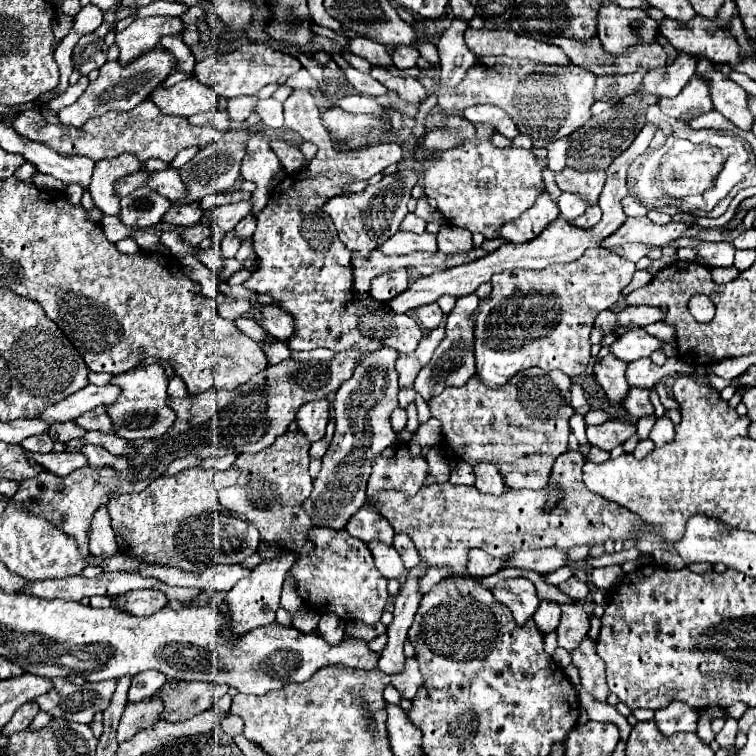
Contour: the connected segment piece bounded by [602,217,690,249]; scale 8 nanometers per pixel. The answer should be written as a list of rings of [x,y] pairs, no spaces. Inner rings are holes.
[[[628,217],[624,225],[610,235],[602,243],[602,247],[618,247],[624,243],[642,243],[650,247],[662,247],[674,239],[678,239],[690,225],[686,223],[674,223],[670,221],[668,225],[656,225],[648,217]]]

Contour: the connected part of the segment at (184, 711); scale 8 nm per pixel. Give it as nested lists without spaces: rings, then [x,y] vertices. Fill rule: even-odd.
[[[166,681],[154,697],[164,705],[160,719],[164,721],[186,721],[210,707],[214,707],[214,683],[188,683],[188,681]]]

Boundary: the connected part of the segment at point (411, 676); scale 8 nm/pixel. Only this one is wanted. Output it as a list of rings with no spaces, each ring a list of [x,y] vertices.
[[[414,657],[404,661],[404,671],[402,673],[392,675],[392,685],[400,691],[400,695],[404,699],[412,699],[416,695],[416,691],[418,691],[422,681],[424,679],[422,679],[422,675],[418,671],[418,661]]]

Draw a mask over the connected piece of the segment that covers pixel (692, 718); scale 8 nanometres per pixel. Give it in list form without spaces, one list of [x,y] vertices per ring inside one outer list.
[[[670,703],[666,709],[658,709],[654,717],[658,729],[664,735],[672,733],[694,733],[698,715],[686,703]]]

